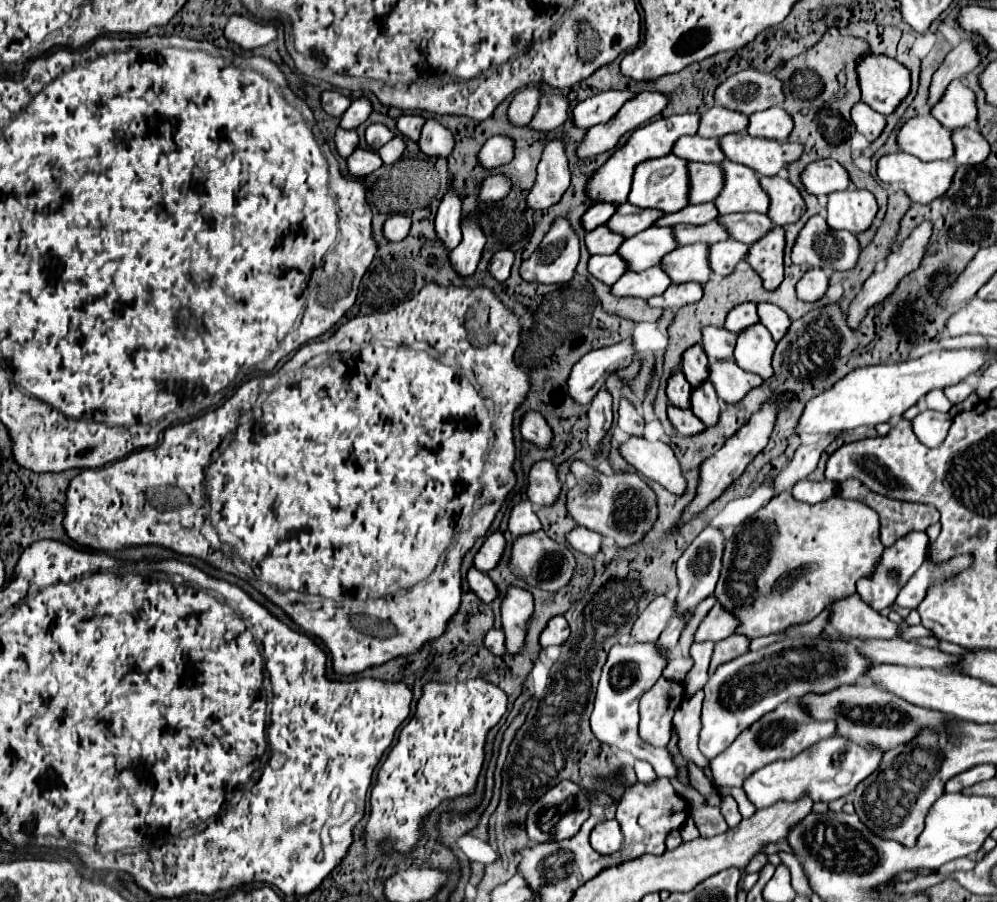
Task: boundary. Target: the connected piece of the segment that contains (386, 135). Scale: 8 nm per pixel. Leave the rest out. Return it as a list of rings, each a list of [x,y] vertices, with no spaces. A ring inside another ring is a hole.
[[[370,125],[366,129],[366,141],[372,149],[380,149],[394,137],[394,131],[390,131],[386,125]]]

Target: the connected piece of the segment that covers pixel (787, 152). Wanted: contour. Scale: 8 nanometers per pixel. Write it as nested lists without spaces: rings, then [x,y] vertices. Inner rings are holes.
[[[746,131],[724,135],[720,145],[730,161],[748,165],[760,175],[778,175],[804,153],[800,143],[780,143],[776,139],[750,137]]]

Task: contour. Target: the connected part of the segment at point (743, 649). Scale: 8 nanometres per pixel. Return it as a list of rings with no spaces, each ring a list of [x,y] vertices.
[[[730,635],[728,639],[724,641],[718,641],[716,647],[714,647],[714,655],[712,655],[712,663],[710,663],[710,673],[716,671],[718,665],[722,663],[728,663],[744,653],[748,653],[750,649],[750,641],[752,639],[746,639],[746,635]]]

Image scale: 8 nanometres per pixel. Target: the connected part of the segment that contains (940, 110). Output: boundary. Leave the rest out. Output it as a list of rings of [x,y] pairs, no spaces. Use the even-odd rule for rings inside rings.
[[[954,81],[948,85],[946,95],[930,113],[950,131],[958,127],[974,127],[978,123],[976,95],[964,87],[962,81]]]

